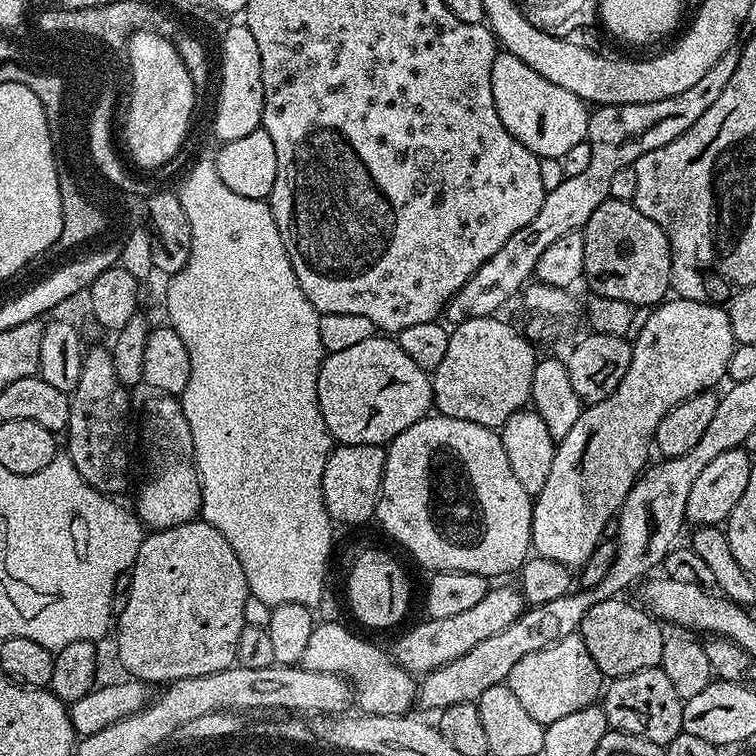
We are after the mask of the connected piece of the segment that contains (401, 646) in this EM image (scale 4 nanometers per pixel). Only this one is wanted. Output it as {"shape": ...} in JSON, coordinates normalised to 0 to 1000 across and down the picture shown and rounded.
{"shape":[[[647,776],[638,796],[630,798],[623,807],[616,807],[611,812],[601,812],[601,817],[557,819],[557,825],[548,827],[541,836],[532,837],[520,849],[519,857],[516,856],[517,872],[540,889],[565,892],[611,870],[614,865],[627,860],[632,849],[643,849],[643,844],[669,833],[669,828],[680,824],[696,807],[693,784],[681,776],[677,778]]]}

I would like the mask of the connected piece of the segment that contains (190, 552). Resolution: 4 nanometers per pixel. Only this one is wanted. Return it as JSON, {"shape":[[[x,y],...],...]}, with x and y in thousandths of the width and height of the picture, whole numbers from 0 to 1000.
{"shape":[[[267,685],[241,696],[197,702],[172,758],[176,769],[165,794],[167,807],[151,820],[155,870],[171,896],[205,907],[216,899],[231,902],[283,892],[312,878],[315,843],[324,828],[320,806],[331,784],[320,743],[315,743],[315,733],[310,733],[292,704]]]}

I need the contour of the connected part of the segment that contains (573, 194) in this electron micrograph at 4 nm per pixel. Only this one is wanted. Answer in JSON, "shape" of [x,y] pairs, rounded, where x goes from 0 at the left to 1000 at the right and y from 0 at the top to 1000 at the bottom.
{"shape":[[[978,62],[963,63],[960,71],[955,71],[955,77],[950,77],[950,82],[944,82],[944,87],[939,87],[939,93],[934,93],[934,103],[923,103],[923,108],[918,108],[918,114],[911,114],[909,119],[902,119],[902,124],[892,124],[886,130],[876,130],[870,135],[796,138],[784,142],[778,156],[775,189],[780,193],[780,216],[775,218],[775,225],[769,225],[758,233],[747,233],[739,246],[721,254],[717,278],[712,278],[712,283],[706,283],[706,294],[696,294],[696,299],[690,299],[690,304],[683,306],[660,328],[659,336],[653,336],[653,341],[643,345],[619,369],[616,378],[611,378],[597,392],[590,403],[590,418],[594,418],[598,426],[638,421],[660,414],[663,411],[660,407],[671,397],[677,397],[681,392],[684,396],[700,372],[708,366],[712,341],[717,341],[717,335],[747,310],[771,304],[775,294],[780,294],[780,283],[786,283],[786,278],[791,278],[791,272],[796,272],[796,267],[807,263],[804,253],[807,241],[812,235],[812,225],[835,222],[844,209],[849,209],[849,204],[860,204],[860,198],[870,198],[870,193],[881,193],[881,188],[892,188],[892,183],[897,183],[897,177],[907,177],[907,172],[913,172],[913,167],[918,167],[918,161],[923,161],[923,156],[929,156],[929,151],[934,151],[934,146],[939,146],[939,140],[944,140],[944,135],[950,135],[950,128],[955,126],[955,119],[960,119],[960,112],[966,108],[971,93],[976,93],[978,75]]]}

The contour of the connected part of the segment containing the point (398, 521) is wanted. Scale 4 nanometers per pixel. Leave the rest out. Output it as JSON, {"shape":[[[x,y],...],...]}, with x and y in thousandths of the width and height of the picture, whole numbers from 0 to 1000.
{"shape":[[[581,548],[560,550],[548,563],[532,569],[511,590],[508,601],[508,626],[503,639],[503,659],[497,664],[496,687],[557,746],[571,757],[620,757],[622,759],[638,759],[647,765],[667,762],[671,757],[681,758],[693,742],[700,739],[704,725],[704,668],[705,657],[690,648],[685,632],[680,632],[680,622],[675,622],[675,610],[669,606],[669,595],[664,595],[660,570],[632,563],[620,556],[607,556]]]}

